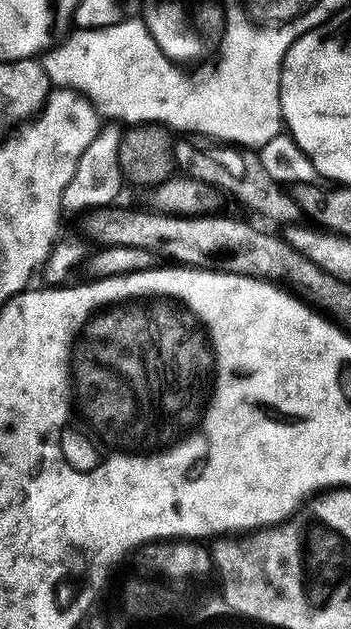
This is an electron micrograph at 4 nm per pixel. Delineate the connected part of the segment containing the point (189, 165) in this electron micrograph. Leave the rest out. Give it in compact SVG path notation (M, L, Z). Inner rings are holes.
M182 139L176 140L175 142L175 164L186 176L196 177L199 181L204 181L208 187L214 187L215 185L219 189L228 189L233 196L237 197L243 204L248 205L255 213L260 213L263 217L268 217L271 221L276 221L279 227L284 225L289 225L298 222L301 217L301 210L299 204L294 201L291 197L290 192L286 188L281 187L281 185L271 179L269 175L265 173L265 168L259 165L258 156L251 155L251 158L247 161L247 170L242 173L239 169L234 169L231 165L226 165L223 161L218 161L211 153L202 153L197 146L194 145L194 140L183 139L187 141L182 141Z

